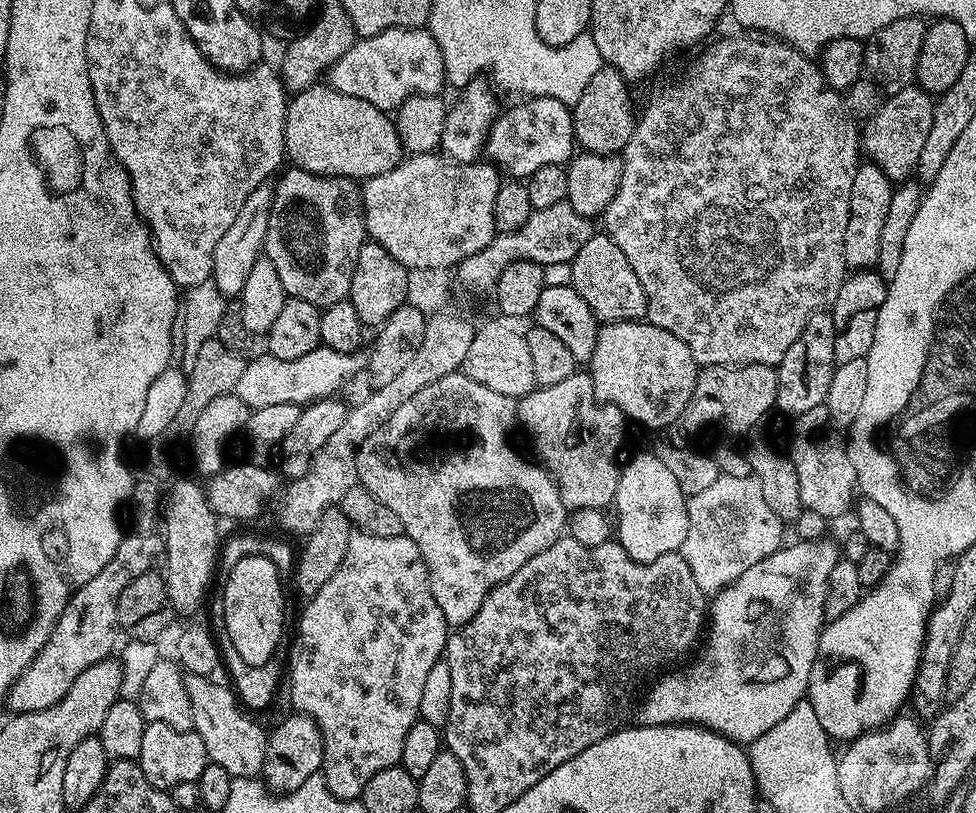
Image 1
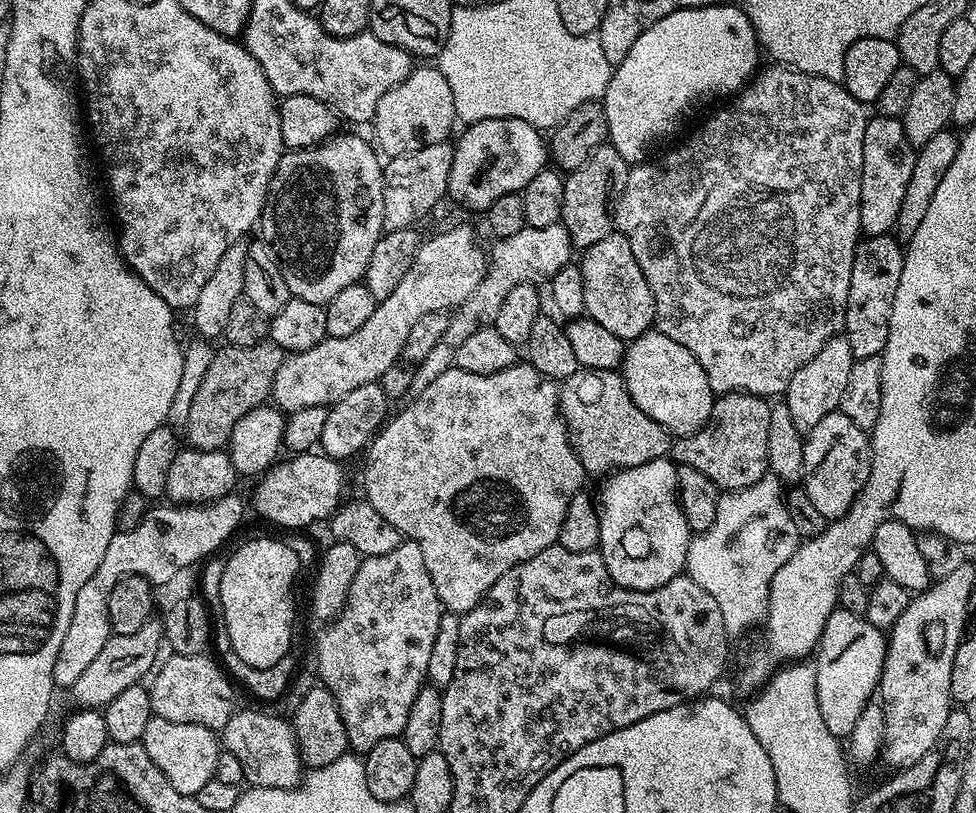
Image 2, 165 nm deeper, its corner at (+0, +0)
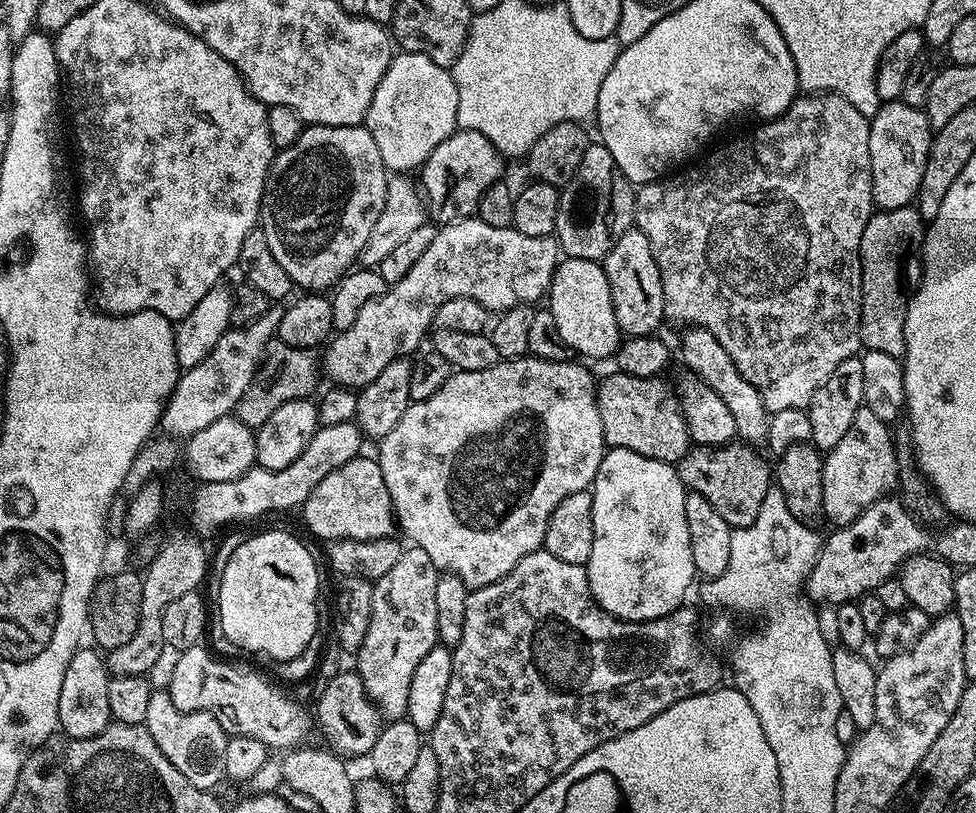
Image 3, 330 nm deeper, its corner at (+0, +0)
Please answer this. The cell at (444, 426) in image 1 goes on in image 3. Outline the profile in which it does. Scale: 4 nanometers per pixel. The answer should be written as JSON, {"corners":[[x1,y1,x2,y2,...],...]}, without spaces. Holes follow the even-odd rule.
{"corners":[[498,362,486,370,474,370,473,372,453,371,452,375,448,377,448,381,438,390,434,390,434,394,430,394,430,398,409,403,406,414,402,414,402,418,398,418,394,430,390,430,390,434,379,437,378,444,380,444,378,459,380,469,382,470,382,478,386,478,386,490,390,490,390,502,392,503,393,512,396,513,396,522,399,531,401,533,404,531,412,539,411,543,415,547,426,550,426,555,429,556,430,562,434,562,437,570,444,574,457,576,469,590,481,588,482,586,490,586,490,582,498,582,498,578,510,574,510,570,514,570,514,566,518,566,518,562,522,558,526,558,526,554,539,552,543,549,544,535,546,534,546,526,550,522,550,514,554,514,554,510,558,506,558,502,562,502,562,498,566,498,575,492,591,489,592,480,598,474,598,466,602,462,606,451,604,435,602,434,602,414,598,414,598,402,596,398,590,398,590,400,524,400,524,398,514,398,514,392,498,392]]}

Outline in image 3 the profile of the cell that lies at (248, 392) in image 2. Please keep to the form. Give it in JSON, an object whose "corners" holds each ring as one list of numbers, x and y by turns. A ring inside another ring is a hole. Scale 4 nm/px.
{"corners":[[276,342,269,347,266,359,261,363,256,378,251,386,242,394,236,403,235,417,247,428,257,429,278,410,278,406,286,406,286,402,307,400,316,388,316,372,318,376,318,356,311,348,295,348]]}

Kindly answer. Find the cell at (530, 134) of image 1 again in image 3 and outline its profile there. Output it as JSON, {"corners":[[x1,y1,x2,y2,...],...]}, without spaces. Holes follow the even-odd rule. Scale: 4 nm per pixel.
{"corners":[[468,129,453,132,450,138,435,147,434,153,420,168,429,215,440,224,475,215,482,194,503,177,503,163,503,157,484,135]]}

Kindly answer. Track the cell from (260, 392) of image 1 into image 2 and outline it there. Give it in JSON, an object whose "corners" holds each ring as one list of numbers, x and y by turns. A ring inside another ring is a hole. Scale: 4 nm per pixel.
{"corners":[[460,224,457,228,448,228,445,232,430,237,429,240,427,237,414,258,414,266,406,270,406,278,402,278,401,284,394,289,394,294,390,294,390,298,377,303,374,314,370,314,370,319,362,325,362,330,349,334,346,338,329,336,318,342,318,346,305,352,293,352,284,359,282,366,278,366,278,374,274,374,271,403,285,414,297,412,306,406,331,406,350,394,350,390,377,383,380,376,386,374,386,370,390,370,390,366,394,366,403,357,406,338,410,335,414,322,418,322,418,318,422,318,422,314,427,312,448,312,459,308,462,302,466,302,466,298,470,298,470,294,474,294,487,270,488,256,485,249,483,252,476,245,474,229]]}

